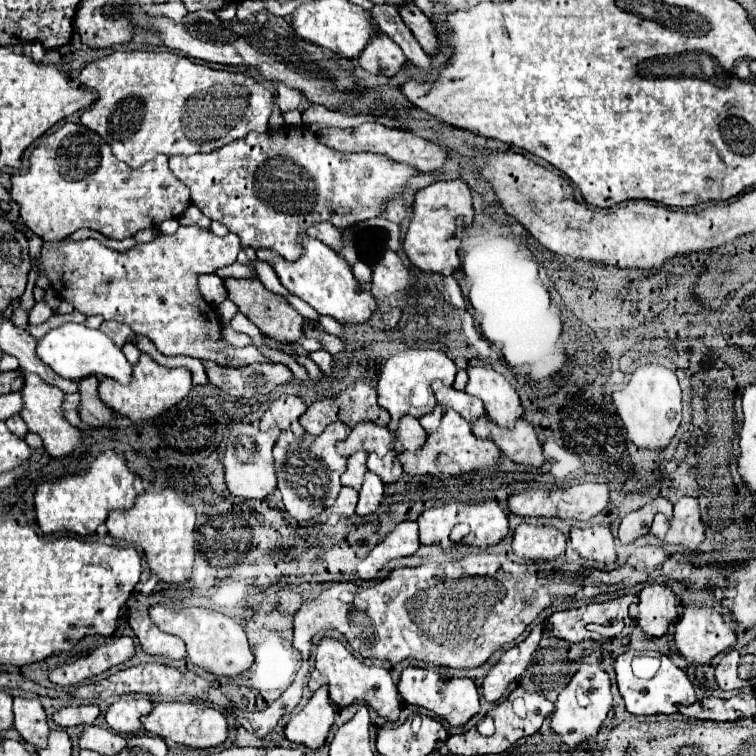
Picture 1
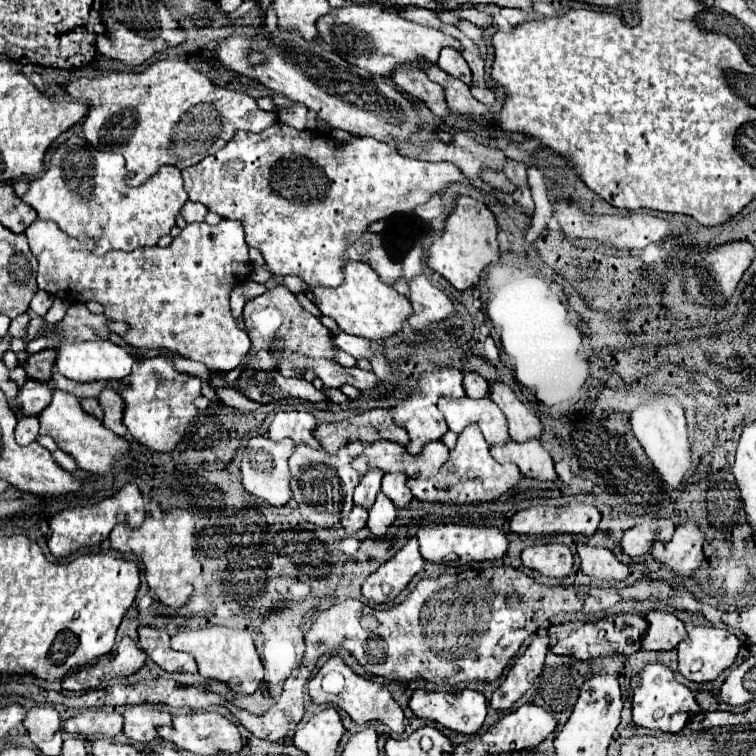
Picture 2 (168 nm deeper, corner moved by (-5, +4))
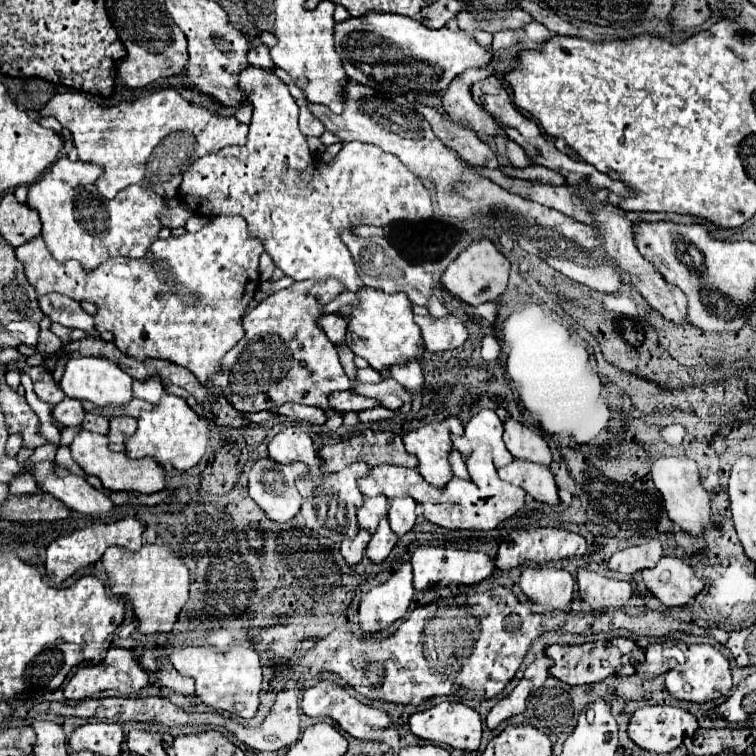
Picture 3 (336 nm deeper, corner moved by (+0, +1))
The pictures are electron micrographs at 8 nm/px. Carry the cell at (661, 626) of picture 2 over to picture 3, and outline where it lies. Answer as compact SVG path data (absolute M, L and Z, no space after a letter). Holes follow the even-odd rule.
M650 643L646 649L646 661L640 663L636 667L636 671L646 677L656 677L660 673L666 673L666 671L678 667L678 661L666 657L664 649L666 649L666 643Z

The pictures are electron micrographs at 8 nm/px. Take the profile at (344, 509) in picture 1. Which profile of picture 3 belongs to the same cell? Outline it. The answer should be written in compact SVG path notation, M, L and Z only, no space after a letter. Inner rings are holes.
M358 529L358 533L356 533L354 539L344 537L341 542L340 551L341 554L344 555L344 559L346 559L348 565L360 563L368 541L370 541L370 531L364 531L364 529Z

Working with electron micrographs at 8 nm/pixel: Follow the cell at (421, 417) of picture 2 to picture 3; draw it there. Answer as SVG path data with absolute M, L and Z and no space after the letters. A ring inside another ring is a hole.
M432 421L426 427L408 431L402 435L406 451L418 457L418 473L432 485L436 487L444 487L448 483L448 479L452 477L450 465L448 465L448 453L452 449L452 441L450 441L450 421Z

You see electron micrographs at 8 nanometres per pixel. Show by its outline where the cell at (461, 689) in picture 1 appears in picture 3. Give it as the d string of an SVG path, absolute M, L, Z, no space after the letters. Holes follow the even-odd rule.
M442 701L426 711L414 713L408 721L412 733L416 737L436 741L436 743L446 743L452 745L454 749L466 749L466 751L476 751L480 747L480 737L482 737L482 719L478 711L472 707L458 703L458 701Z

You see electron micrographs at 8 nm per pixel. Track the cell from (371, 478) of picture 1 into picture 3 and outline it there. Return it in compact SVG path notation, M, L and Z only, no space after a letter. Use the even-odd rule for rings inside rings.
M380 519L380 527L376 527L376 531L370 537L370 543L366 547L366 555L372 563L382 563L386 561L388 553L392 551L394 543L396 543L396 533L390 529L390 523L386 519Z

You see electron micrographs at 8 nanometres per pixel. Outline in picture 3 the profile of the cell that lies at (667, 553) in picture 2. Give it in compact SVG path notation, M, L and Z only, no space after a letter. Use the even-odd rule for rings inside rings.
M662 557L656 567L642 571L642 579L652 595L656 595L666 607L684 607L690 597L704 589L704 581L696 577L694 569L682 557Z

